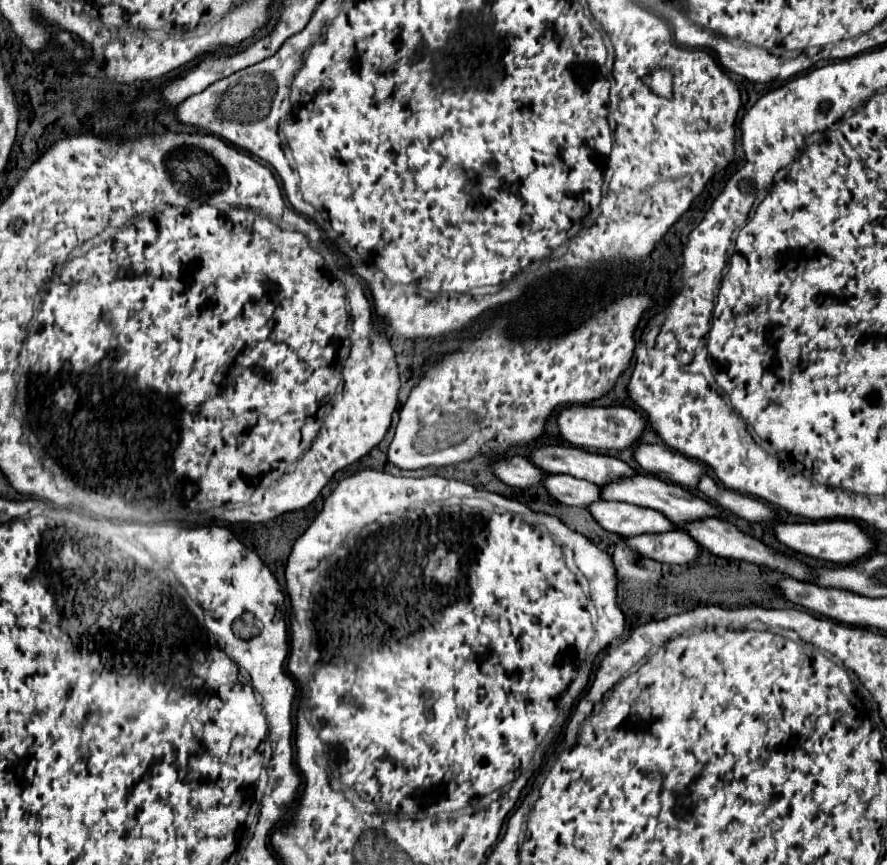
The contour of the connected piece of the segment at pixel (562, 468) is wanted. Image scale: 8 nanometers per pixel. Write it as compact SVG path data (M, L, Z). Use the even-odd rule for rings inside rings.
M540 446L530 454L534 464L542 464L550 474L570 474L594 484L610 484L610 480L636 476L636 470L620 458L606 454L590 454L570 446Z

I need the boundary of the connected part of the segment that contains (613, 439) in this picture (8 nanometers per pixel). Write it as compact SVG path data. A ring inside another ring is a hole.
M570 406L558 414L558 428L562 432L562 438L574 446L596 450L626 450L642 438L646 420L642 418L642 414L628 406Z

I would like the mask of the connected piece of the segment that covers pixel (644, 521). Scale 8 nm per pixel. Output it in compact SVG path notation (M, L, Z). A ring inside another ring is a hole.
M598 502L590 504L588 510L604 530L620 534L622 538L676 530L676 526L662 512L626 502Z

